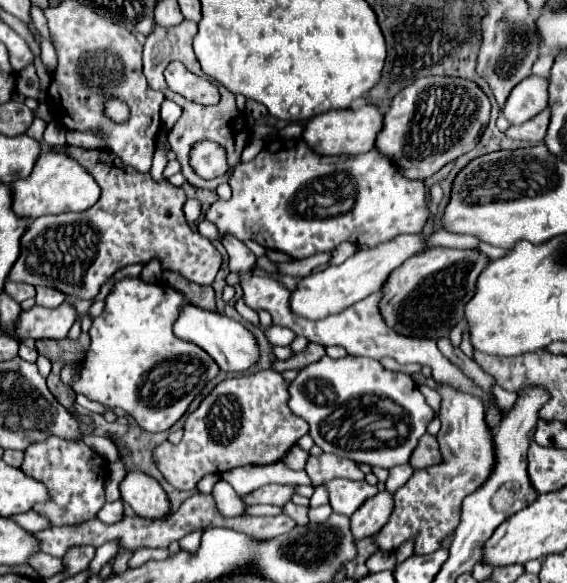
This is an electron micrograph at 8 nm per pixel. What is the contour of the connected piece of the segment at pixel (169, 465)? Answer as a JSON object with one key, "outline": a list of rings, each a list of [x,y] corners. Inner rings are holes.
{"outline":[[[274,370],[226,378],[186,418],[182,442],[178,446],[160,444],[154,450],[154,462],[178,490],[196,488],[198,480],[206,474],[220,474],[248,464],[274,464],[308,434],[308,424],[288,410],[286,400],[288,384]]]}

